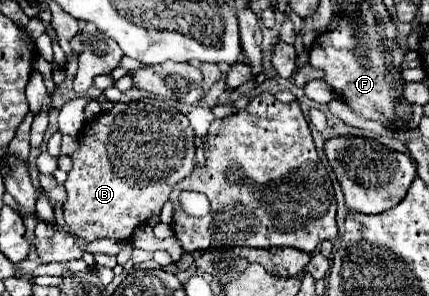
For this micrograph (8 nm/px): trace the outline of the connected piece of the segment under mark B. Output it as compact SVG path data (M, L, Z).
M142 97L138 101L120 101L110 111L100 113L96 119L86 123L82 135L78 137L78 149L72 153L74 165L64 183L68 201L62 207L68 229L86 241L102 237L128 241L136 227L160 213L172 187L192 173L194 149L194 131L190 121L170 101Z

